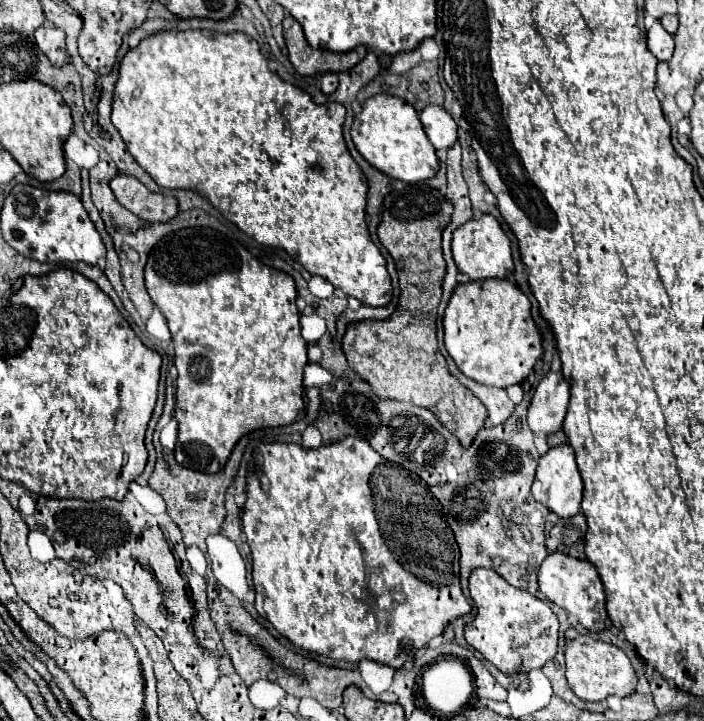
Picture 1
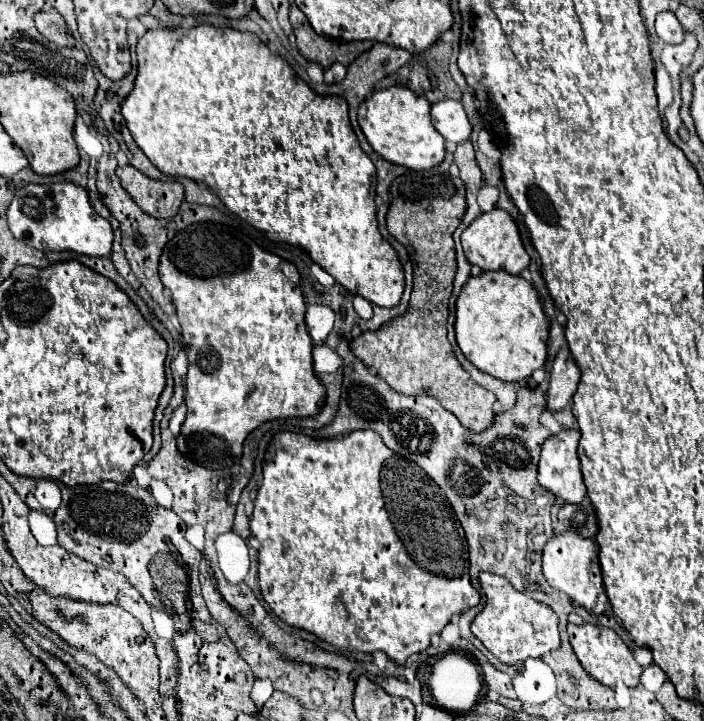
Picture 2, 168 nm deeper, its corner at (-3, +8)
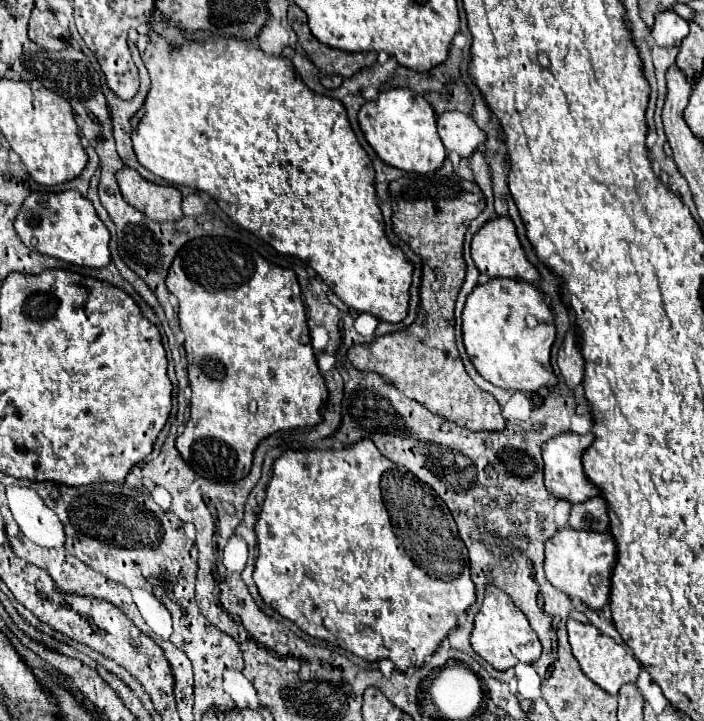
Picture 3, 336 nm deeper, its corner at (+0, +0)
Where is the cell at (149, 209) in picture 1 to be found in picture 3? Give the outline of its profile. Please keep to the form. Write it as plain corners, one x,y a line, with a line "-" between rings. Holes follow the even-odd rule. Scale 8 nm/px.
122,168
116,172
122,196
128,204
138,208
154,222
174,222
180,220
182,196
174,186
158,186
144,180
136,170

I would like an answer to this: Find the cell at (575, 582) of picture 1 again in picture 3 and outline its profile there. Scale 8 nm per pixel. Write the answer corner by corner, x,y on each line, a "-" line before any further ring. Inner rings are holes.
562,528
546,540
546,578
570,598
578,598
592,610
600,610
610,598
610,578
616,564
616,552
618,548
610,532
578,532

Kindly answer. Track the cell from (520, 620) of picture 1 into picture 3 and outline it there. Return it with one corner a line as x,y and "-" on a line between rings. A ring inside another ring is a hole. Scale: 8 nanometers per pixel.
486,586
486,596
482,602
480,612
474,618
474,630
470,634
470,644
474,652
484,658
496,670
514,668
518,662
532,664
542,654
542,644
536,632
530,628
528,618
522,616
522,610
514,606
510,596
494,586

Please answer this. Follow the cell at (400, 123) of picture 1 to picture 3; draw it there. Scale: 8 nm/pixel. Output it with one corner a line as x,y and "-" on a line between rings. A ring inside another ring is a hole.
392,88
380,92
378,100
366,102
358,112
358,124
374,152
398,170
428,174
438,170
446,158
444,144
436,132
436,112
420,94
408,88

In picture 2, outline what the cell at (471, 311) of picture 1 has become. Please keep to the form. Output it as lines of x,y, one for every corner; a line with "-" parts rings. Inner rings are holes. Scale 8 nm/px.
505,270
481,272
463,284
455,306
455,338
461,352
475,368
503,382
519,382
529,378
533,370
543,368
547,358
549,320
543,314
531,282
521,276
511,276

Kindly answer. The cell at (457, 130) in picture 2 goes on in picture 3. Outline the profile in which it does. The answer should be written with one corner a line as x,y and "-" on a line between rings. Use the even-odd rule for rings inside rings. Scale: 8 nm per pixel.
462,112
440,114
438,134
446,150
454,150
462,158
470,158
486,142
486,132
476,126
472,116

